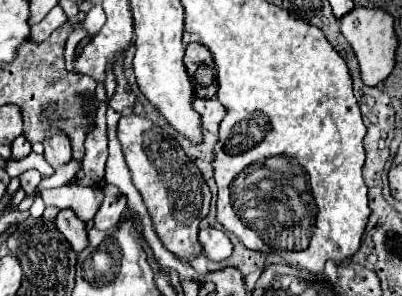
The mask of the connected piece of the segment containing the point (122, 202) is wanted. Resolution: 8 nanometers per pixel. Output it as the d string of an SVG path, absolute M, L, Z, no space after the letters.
M107 184L103 188L103 192L105 192L103 204L101 204L99 212L95 214L93 222L95 222L97 230L111 230L113 224L117 224L117 220L121 220L123 210L127 208L127 198L121 194L121 190L117 186L111 186L111 184Z

